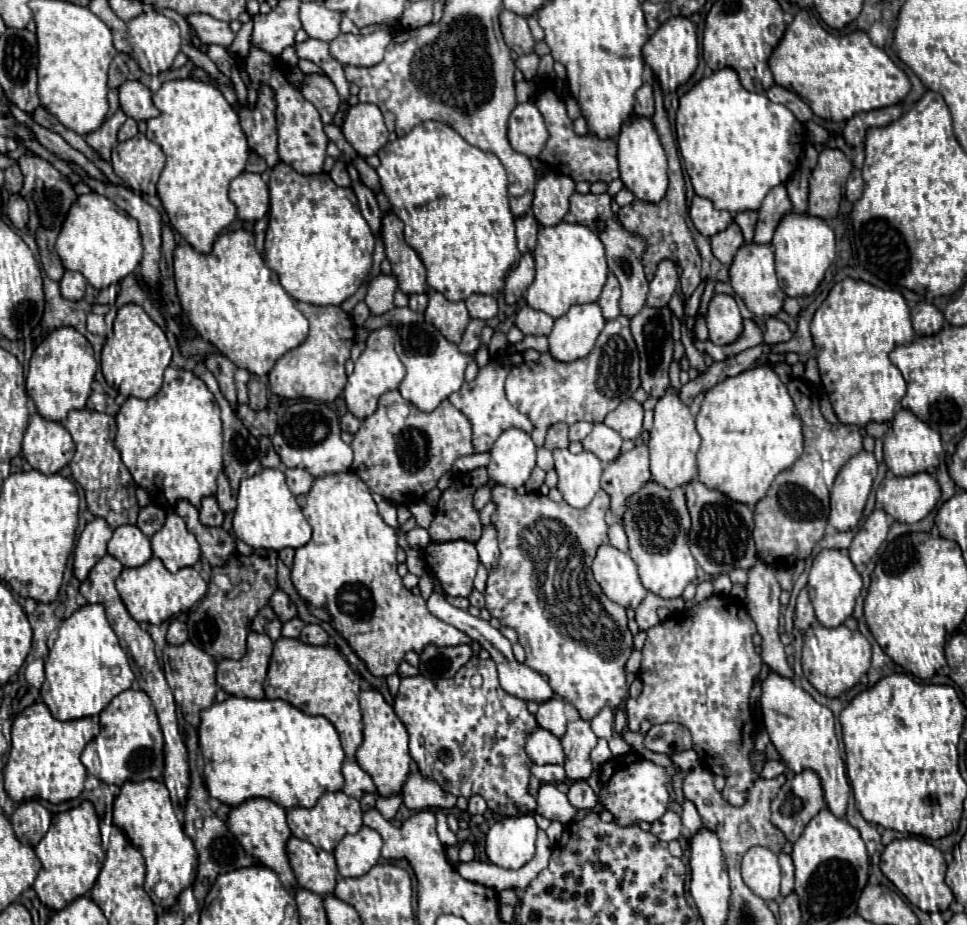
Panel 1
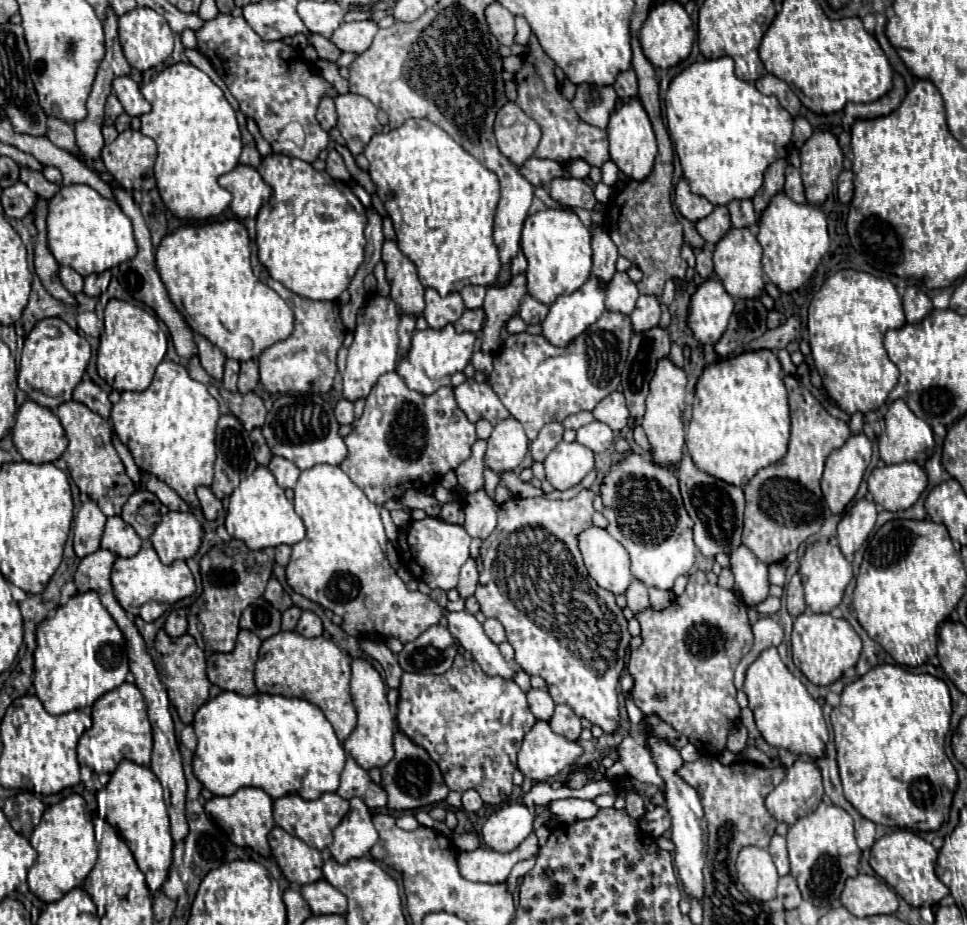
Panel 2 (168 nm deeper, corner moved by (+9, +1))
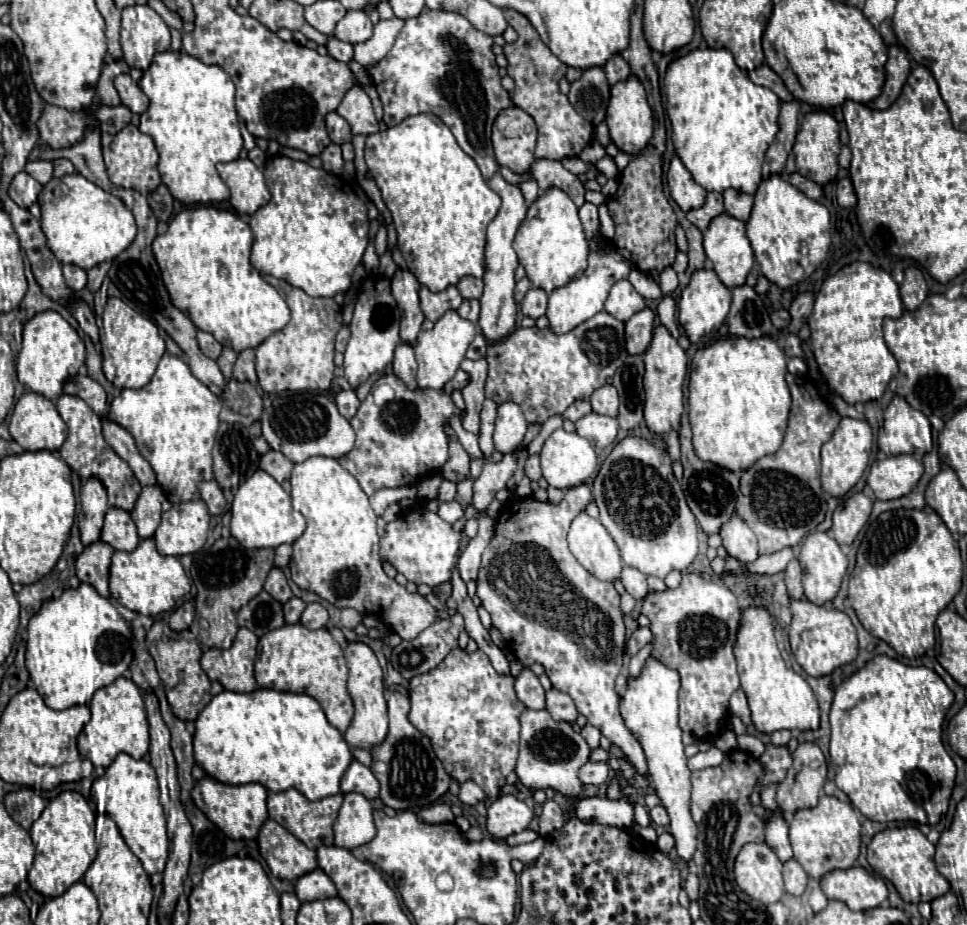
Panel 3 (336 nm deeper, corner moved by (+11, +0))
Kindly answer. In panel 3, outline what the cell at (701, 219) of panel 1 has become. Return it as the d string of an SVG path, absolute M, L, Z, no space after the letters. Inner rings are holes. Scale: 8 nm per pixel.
M678 157L672 159L670 169L668 169L668 187L670 187L670 197L678 203L678 207L688 213L692 209L700 209L706 203L706 191L700 187L690 171L682 165Z

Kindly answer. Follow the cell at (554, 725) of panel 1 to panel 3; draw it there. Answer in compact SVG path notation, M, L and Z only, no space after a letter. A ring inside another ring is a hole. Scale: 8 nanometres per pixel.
M524 669L522 675L516 679L516 685L514 685L516 693L518 693L518 699L528 707L528 709L544 709L546 707L546 697L544 697L544 689L538 681L538 677Z

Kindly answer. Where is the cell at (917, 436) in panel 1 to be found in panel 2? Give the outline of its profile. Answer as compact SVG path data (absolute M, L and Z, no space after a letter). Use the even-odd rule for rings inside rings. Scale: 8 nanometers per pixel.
M894 400L888 406L888 412L885 414L885 428L878 436L879 455L886 464L896 464L896 462L918 462L924 464L926 458L932 454L934 450L934 434L932 428L918 418L916 414L912 414L912 410L906 406L904 400Z

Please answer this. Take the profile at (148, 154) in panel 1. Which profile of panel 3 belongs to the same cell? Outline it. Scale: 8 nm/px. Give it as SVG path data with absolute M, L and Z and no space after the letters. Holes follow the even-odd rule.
M126 125L120 133L114 135L114 141L108 147L108 157L104 157L104 159L106 159L108 177L118 187L134 189L142 195L148 195L150 191L154 191L160 185L160 173L156 169L158 151L154 147L154 141L150 135L140 133L138 127L134 127L134 125Z

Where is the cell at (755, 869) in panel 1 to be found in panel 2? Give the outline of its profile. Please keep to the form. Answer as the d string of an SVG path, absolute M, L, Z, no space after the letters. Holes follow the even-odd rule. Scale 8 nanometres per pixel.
M746 846L736 862L738 880L742 886L760 902L768 902L776 898L778 872L772 862L772 856L764 848Z

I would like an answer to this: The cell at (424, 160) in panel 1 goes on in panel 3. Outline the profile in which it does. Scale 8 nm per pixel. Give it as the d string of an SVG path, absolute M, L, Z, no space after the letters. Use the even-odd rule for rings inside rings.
M430 113L406 117L396 127L368 135L366 163L392 213L398 247L418 283L430 291L444 291L468 275L482 279L486 227L502 201L484 181L476 161L458 147L450 129Z

